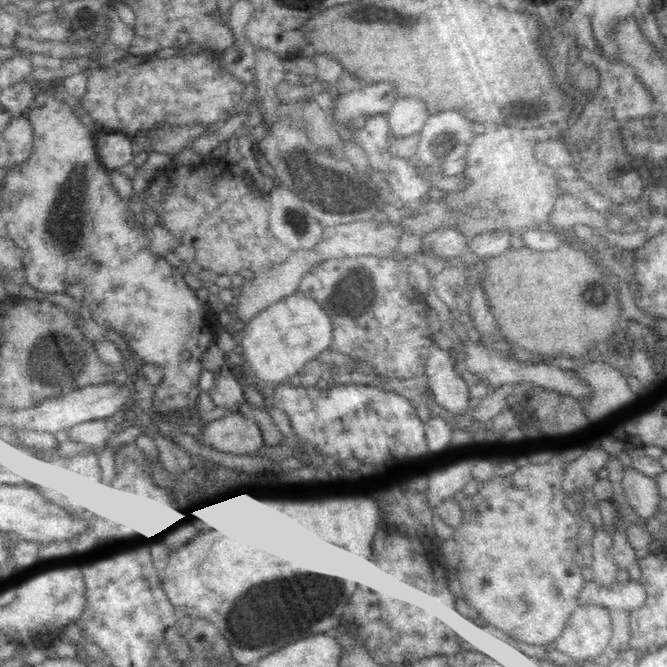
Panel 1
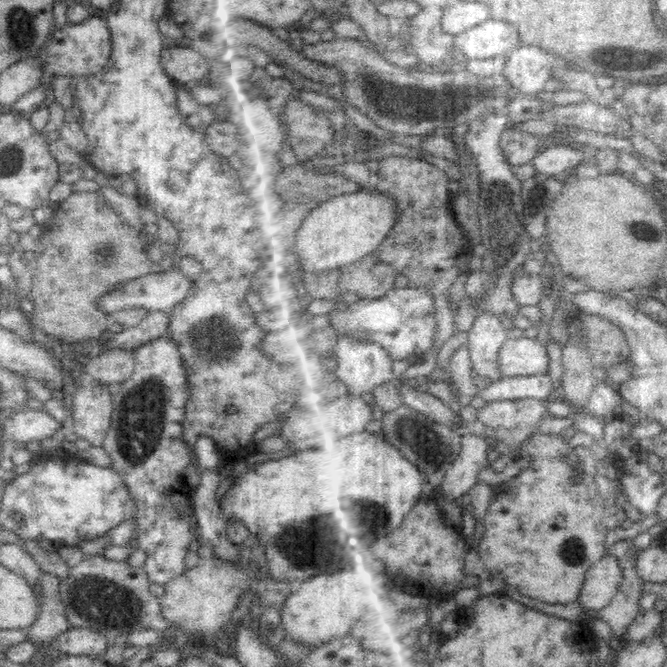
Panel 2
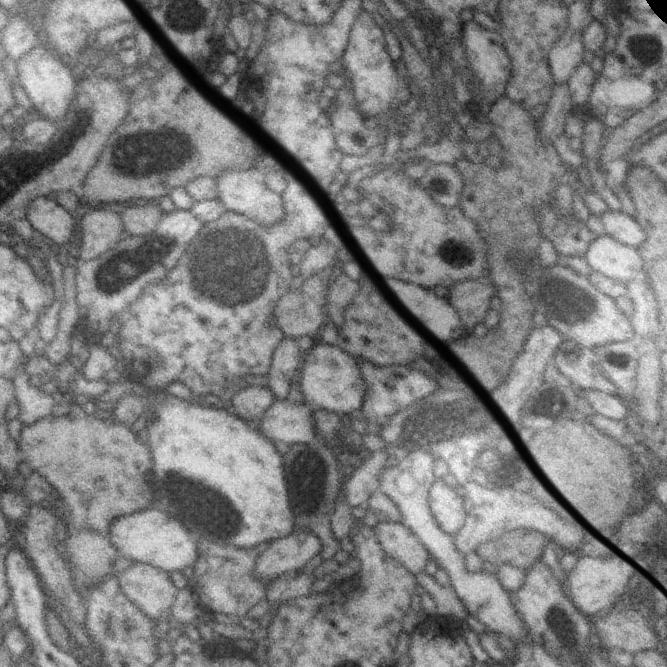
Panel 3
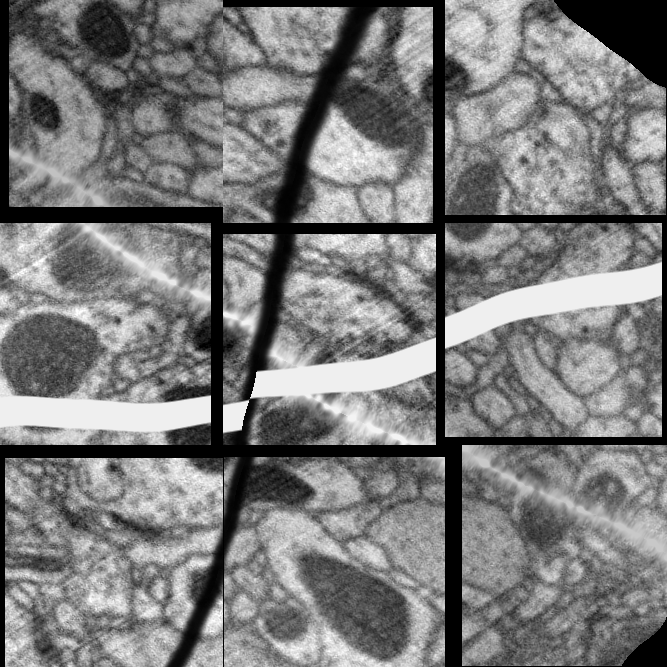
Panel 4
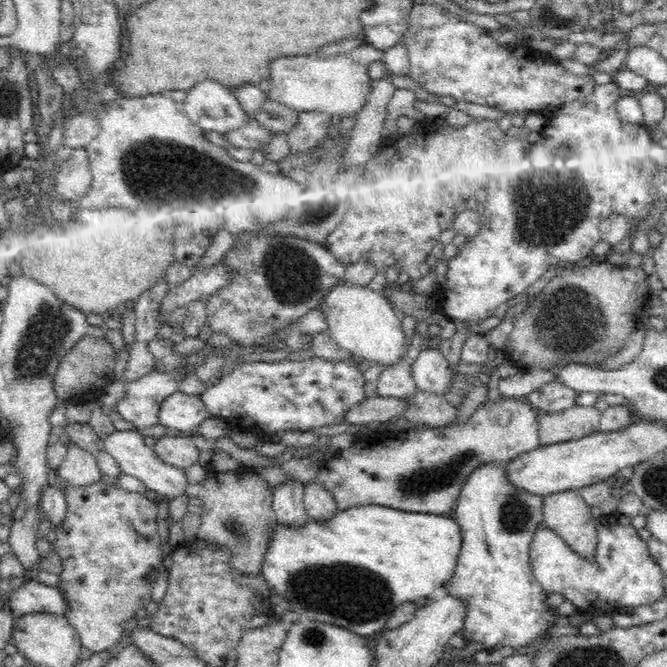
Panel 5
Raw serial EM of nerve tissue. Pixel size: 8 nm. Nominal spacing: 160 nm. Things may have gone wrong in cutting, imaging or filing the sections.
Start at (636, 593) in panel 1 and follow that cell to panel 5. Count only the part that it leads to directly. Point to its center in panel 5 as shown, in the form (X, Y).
(33, 597)

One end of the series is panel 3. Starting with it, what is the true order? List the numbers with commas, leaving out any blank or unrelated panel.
3, 2, 1, 5, 4

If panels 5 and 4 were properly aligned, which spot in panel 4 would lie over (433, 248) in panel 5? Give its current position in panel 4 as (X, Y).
(168, 377)

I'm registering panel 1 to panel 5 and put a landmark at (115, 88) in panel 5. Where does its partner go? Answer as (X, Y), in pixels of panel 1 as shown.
(532, 116)

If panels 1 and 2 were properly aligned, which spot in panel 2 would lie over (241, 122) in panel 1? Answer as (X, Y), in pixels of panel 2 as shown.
(308, 36)

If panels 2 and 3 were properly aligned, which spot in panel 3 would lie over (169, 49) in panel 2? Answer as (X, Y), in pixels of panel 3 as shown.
(370, 38)

